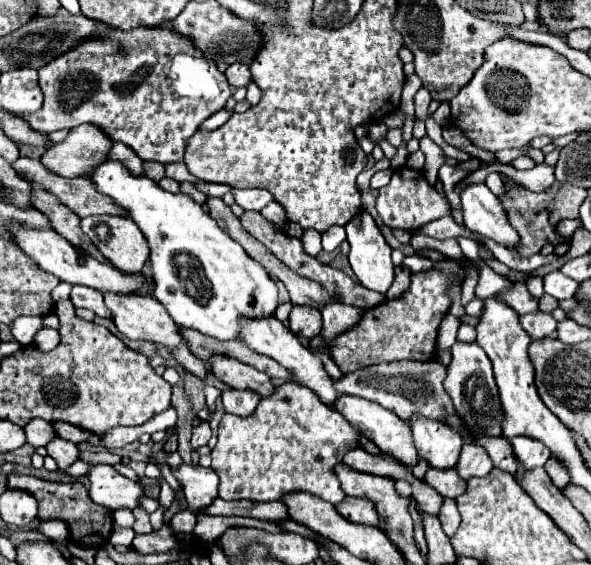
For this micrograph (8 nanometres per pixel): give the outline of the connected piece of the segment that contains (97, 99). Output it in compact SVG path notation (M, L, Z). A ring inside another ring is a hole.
M103 22L97 28L103 30L99 36L95 34L79 42L37 70L45 102L41 110L23 118L45 134L87 122L97 124L111 140L131 146L141 160L183 162L187 140L205 118L225 108L225 102L231 98L225 74L219 72L215 60L205 58L193 46L189 36L181 36L173 28L139 26L121 32ZM181 52L191 54L193 60L207 60L207 74L201 72L201 88L191 84L187 90L193 96L179 96L171 90L171 64Z

